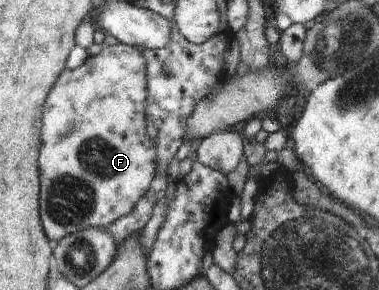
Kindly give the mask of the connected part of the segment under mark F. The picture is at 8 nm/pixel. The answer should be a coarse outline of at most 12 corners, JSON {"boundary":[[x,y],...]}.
{"boundary":[[139,47],[65,69],[43,104],[49,240],[106,230],[155,178]]}

